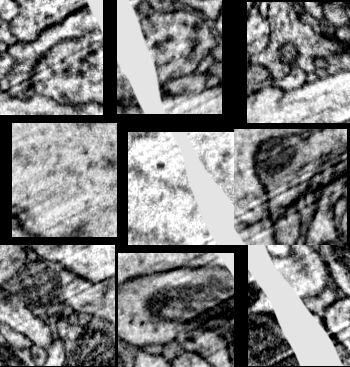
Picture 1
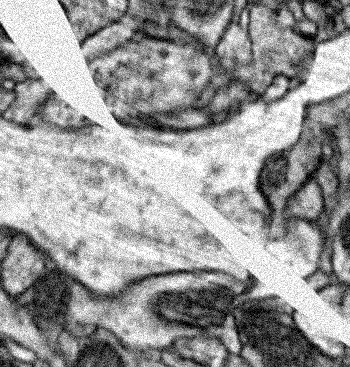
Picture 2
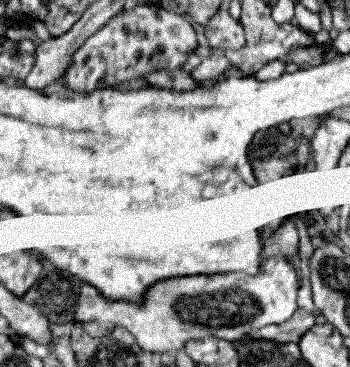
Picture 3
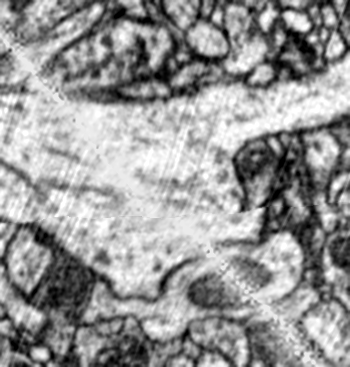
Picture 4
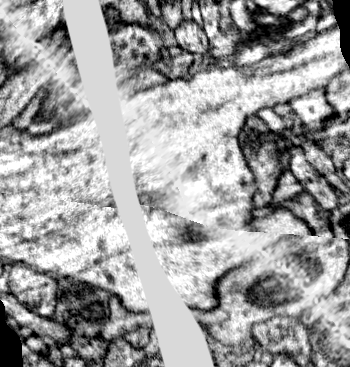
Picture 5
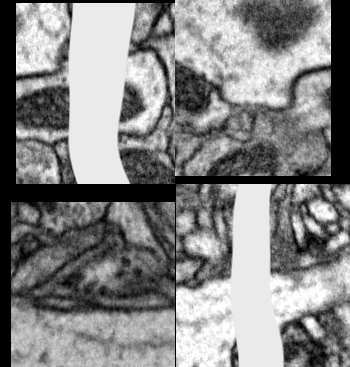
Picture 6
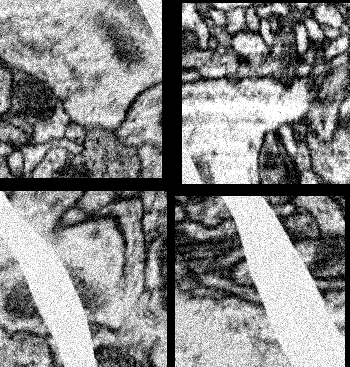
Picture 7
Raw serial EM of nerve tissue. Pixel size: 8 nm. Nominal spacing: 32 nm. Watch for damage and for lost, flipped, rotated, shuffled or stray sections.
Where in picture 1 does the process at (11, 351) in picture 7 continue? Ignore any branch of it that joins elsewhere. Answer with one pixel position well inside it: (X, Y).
(212, 345)

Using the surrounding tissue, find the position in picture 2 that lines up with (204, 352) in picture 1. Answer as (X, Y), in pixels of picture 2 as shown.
(203, 358)

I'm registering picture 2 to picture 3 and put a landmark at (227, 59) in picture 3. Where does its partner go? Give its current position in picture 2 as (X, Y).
(239, 82)

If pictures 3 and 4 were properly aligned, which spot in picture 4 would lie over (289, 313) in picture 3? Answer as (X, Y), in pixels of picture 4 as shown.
(292, 287)

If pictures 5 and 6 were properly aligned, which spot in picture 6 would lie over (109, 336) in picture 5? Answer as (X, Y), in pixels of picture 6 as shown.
(204, 124)

